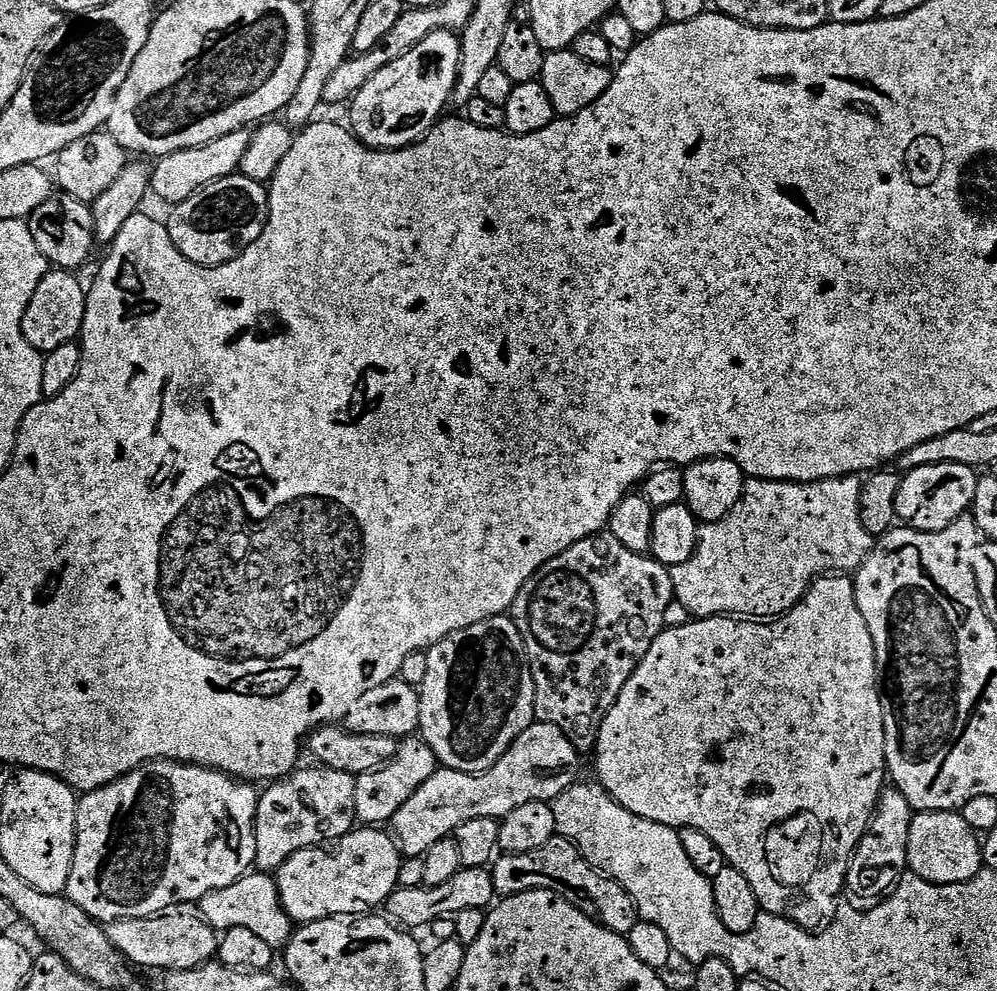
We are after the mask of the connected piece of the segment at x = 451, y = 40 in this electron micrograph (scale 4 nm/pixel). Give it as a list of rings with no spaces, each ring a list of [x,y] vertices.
[[[439,28],[437,32],[426,34],[418,46],[406,50],[402,58],[394,58],[362,90],[358,90],[350,101],[352,107],[352,124],[350,131],[358,137],[368,148],[408,148],[410,145],[423,140],[424,135],[435,126],[437,120],[445,115],[444,107],[449,107],[452,91],[458,82],[460,73],[460,36],[452,33],[448,28]]]

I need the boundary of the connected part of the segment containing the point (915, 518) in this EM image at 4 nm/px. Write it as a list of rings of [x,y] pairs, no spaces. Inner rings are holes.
[[[939,464],[938,466],[918,466],[900,476],[896,518],[901,525],[919,532],[946,530],[955,520],[959,520],[971,509],[974,490],[978,490],[980,476],[977,469],[961,464]]]

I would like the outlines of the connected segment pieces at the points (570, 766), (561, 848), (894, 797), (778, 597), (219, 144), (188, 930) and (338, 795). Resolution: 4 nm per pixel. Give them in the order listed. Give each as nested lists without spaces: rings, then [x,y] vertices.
[[[533,723],[530,729],[531,736],[532,740],[528,740],[527,735],[516,739],[508,747],[506,754],[502,754],[502,758],[498,758],[498,762],[494,762],[494,766],[485,772],[464,772],[443,766],[439,767],[406,800],[405,805],[390,821],[401,853],[405,857],[424,856],[436,842],[453,835],[456,828],[463,822],[474,822],[474,818],[490,818],[501,821],[514,810],[518,810],[518,806],[526,806],[530,802],[551,802],[560,792],[565,792],[574,783],[575,776],[572,775],[580,768],[581,753],[564,737],[560,724]]]
[[[559,834],[553,836],[550,842],[546,842],[546,846],[538,850],[501,855],[491,865],[490,871],[496,895],[500,898],[530,890],[550,890],[558,893],[560,899],[568,900],[575,908],[582,910],[591,920],[597,920],[603,928],[608,928],[625,938],[640,920],[640,912],[628,891],[617,880],[610,879],[594,868],[576,845]]]
[[[895,786],[885,787],[872,821],[868,823],[864,837],[848,864],[846,892],[852,895],[850,900],[853,905],[871,906],[883,900],[909,871],[908,843],[913,815],[914,809],[910,802],[906,802],[906,794],[899,792]]]
[[[859,475],[839,476],[809,484],[745,479],[744,493],[734,510],[718,522],[701,523],[690,562],[671,568],[672,590],[678,604],[692,618],[775,618],[789,612],[821,576],[855,573],[872,553],[874,543],[874,538],[860,521],[861,483]]]
[[[239,128],[234,134],[222,134],[222,138],[206,142],[206,146],[194,146],[178,150],[169,156],[159,157],[152,168],[151,195],[165,200],[168,204],[184,205],[199,188],[218,182],[227,176],[237,175],[242,158],[246,158],[246,150],[250,150],[252,138],[253,133],[248,128]]]
[[[177,904],[175,908],[169,908],[158,916],[115,920],[107,925],[106,931],[110,942],[125,961],[137,969],[160,968],[164,972],[190,970],[209,963],[218,952],[216,929],[205,922],[199,907],[190,904]]]
[[[323,766],[301,767],[290,776],[267,785],[265,792],[259,793],[256,802],[256,862],[255,867],[261,872],[275,873],[277,868],[288,861],[298,850],[319,848],[333,840],[340,840],[352,831],[357,823],[354,810],[354,786],[356,777],[342,770],[330,770]]]

